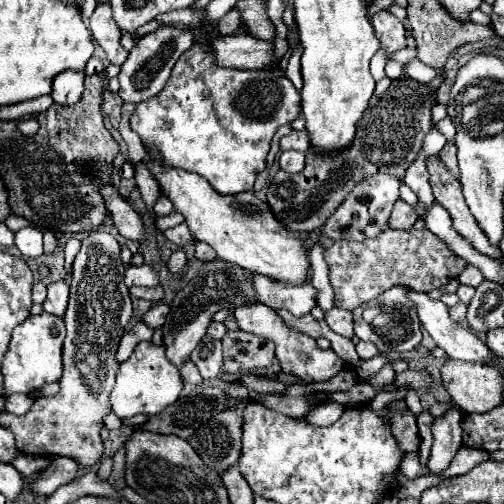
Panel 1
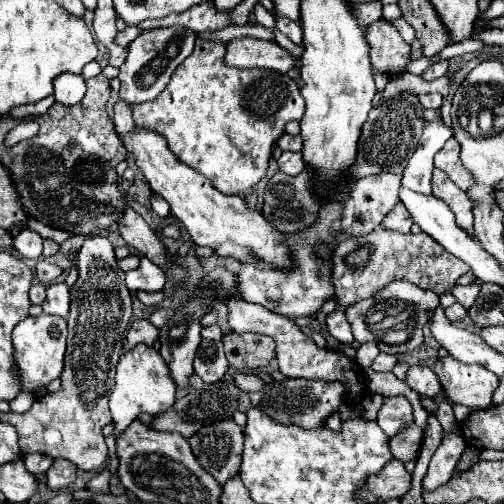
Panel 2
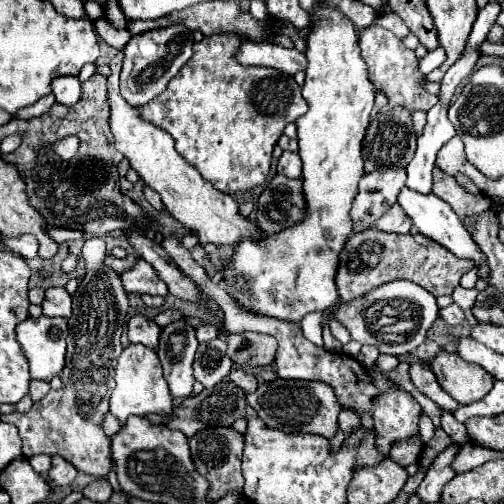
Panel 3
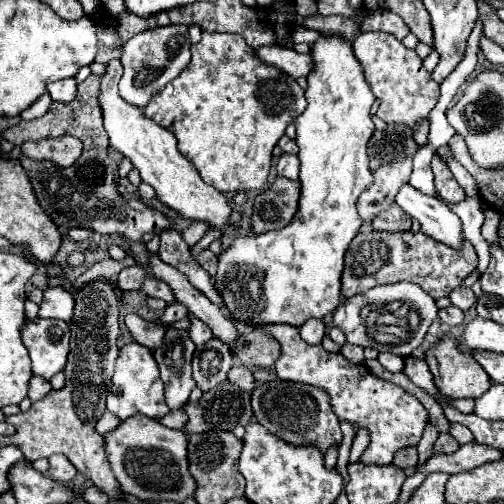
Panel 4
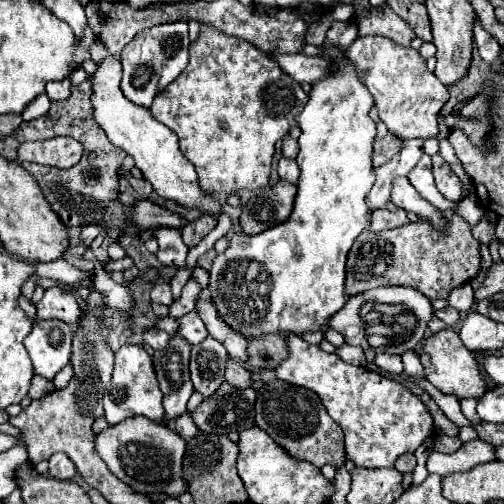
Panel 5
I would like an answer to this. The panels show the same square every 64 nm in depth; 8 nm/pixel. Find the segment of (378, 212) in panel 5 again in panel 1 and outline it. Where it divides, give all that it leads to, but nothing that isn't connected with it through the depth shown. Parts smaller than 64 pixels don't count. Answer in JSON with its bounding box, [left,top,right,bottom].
[388,200,418,230]

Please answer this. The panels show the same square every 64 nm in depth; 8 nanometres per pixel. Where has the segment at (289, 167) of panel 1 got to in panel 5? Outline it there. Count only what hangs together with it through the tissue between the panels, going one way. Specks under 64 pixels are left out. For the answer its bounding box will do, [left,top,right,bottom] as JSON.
[278,158,298,184]

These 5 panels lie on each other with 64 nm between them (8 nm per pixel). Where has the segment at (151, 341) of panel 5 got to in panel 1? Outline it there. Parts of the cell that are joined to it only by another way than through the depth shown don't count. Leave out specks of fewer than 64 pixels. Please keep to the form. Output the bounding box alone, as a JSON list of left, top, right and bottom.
[116,322,154,362]

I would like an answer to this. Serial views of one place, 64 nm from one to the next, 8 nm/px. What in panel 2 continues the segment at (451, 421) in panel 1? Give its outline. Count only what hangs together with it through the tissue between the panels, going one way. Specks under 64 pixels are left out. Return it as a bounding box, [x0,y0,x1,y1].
[422,434,466,492]

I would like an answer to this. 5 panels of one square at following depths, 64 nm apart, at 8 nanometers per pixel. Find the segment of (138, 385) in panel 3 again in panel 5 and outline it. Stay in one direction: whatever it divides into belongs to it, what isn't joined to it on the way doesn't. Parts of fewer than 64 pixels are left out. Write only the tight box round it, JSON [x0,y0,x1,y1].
[104,346,164,424]

